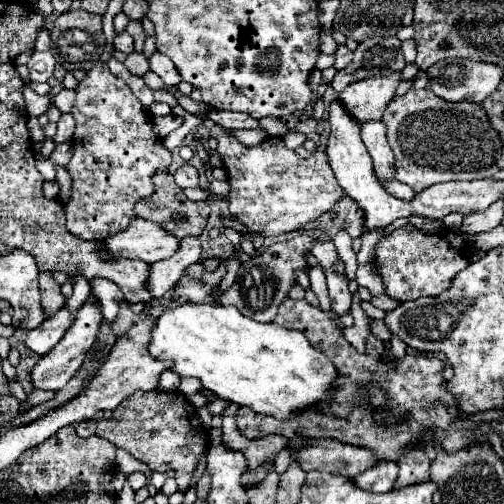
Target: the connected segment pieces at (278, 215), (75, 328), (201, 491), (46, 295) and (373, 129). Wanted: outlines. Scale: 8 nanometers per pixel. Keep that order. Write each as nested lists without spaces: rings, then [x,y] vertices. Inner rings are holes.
[[[221,126],[211,128],[211,136],[217,136],[217,152],[227,170],[231,216],[239,220],[249,234],[281,236],[299,230],[309,220],[331,210],[333,204],[345,196],[321,150],[315,150],[315,154],[305,160],[289,150],[281,138],[267,138],[257,146],[243,146]]]
[[[97,300],[95,302],[85,302],[81,306],[81,310],[77,312],[77,320],[73,322],[71,330],[67,330],[63,340],[49,354],[45,354],[37,362],[33,372],[29,374],[29,380],[31,380],[33,388],[43,388],[43,390],[53,390],[53,392],[61,390],[71,380],[71,376],[81,368],[83,358],[91,350],[91,346],[93,346],[93,342],[95,342],[95,338],[99,334],[99,326],[101,324],[103,324],[103,312],[101,312],[99,302]]]
[[[205,470],[205,472],[203,472],[203,476],[201,476],[201,478],[199,478],[199,481],[197,482],[197,498],[203,498],[203,500],[205,500],[205,498],[207,498],[207,496],[209,495],[210,486],[211,477],[209,472]]]
[[[39,274],[41,282],[41,304],[47,314],[55,314],[59,308],[65,306],[65,296],[61,294],[61,286],[55,282],[51,274]]]
[[[365,122],[361,126],[361,140],[373,158],[373,168],[375,168],[377,178],[385,182],[393,180],[395,178],[395,158],[385,138],[383,122]]]

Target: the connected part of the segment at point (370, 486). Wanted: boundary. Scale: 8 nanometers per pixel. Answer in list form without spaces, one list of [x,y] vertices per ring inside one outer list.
[[[385,460],[385,462],[379,462],[377,466],[373,466],[371,470],[365,470],[359,476],[355,476],[353,482],[361,490],[369,490],[369,492],[375,492],[375,494],[389,492],[393,488],[397,472],[399,472],[397,462]]]

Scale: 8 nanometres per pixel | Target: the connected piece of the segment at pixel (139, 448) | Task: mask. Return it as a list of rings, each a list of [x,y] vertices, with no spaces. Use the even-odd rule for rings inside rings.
[[[137,392],[135,396],[125,398],[113,414],[117,418],[97,422],[95,434],[107,438],[117,448],[127,450],[153,472],[175,470],[179,490],[185,492],[197,460],[207,448],[207,432],[193,404],[181,392]]]

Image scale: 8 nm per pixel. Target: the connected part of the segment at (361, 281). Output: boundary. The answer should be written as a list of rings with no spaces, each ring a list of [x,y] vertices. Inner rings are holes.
[[[369,264],[369,266],[357,270],[357,284],[369,288],[373,296],[381,296],[381,294],[385,294],[383,278],[379,276],[379,272],[377,272],[377,268],[375,268],[373,264]]]

